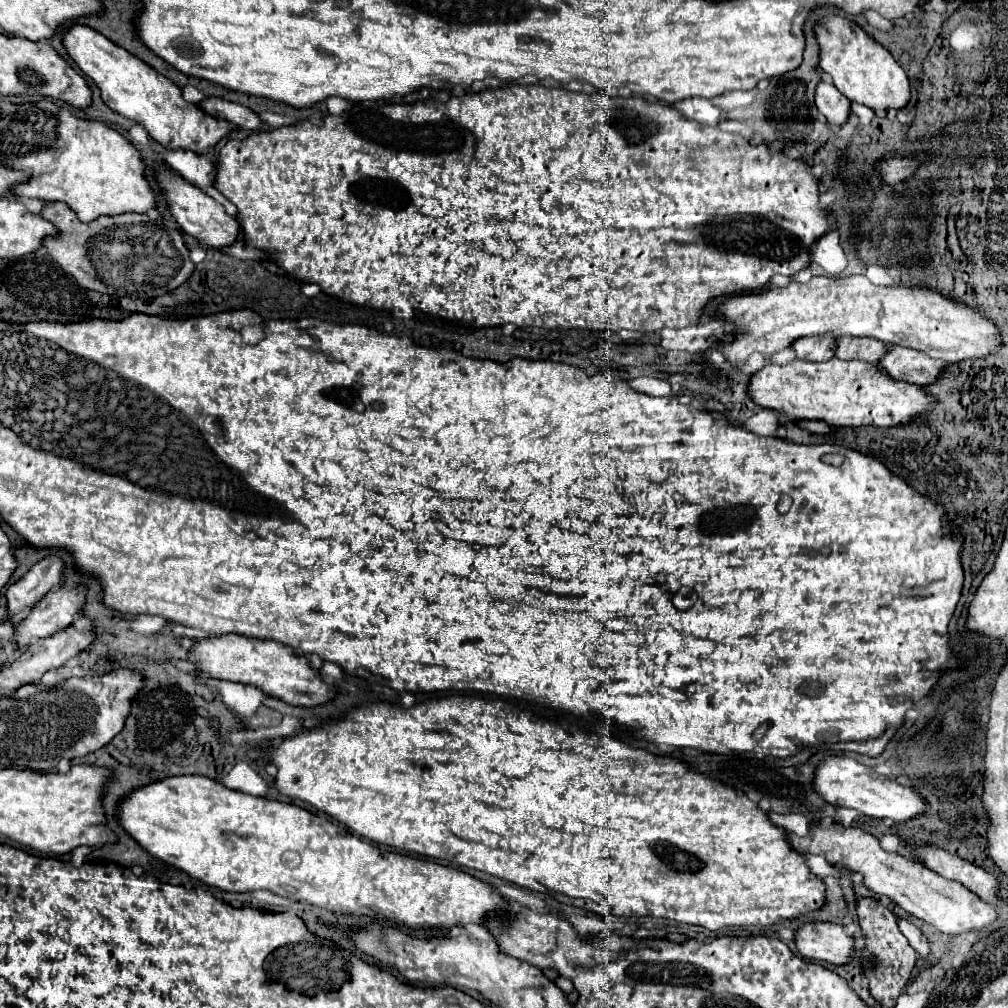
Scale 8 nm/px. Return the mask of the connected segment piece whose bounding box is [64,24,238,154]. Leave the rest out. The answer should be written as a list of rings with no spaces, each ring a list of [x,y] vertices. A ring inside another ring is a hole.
[[[72,26],[64,34],[64,46],[78,68],[98,84],[104,104],[124,118],[142,124],[146,132],[164,148],[182,148],[194,154],[208,154],[212,146],[238,130],[234,124],[216,120],[198,106],[186,102],[182,98],[182,90],[174,82],[88,26]]]

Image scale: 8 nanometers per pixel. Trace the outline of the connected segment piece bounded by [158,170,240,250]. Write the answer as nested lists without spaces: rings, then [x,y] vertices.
[[[162,170],[158,174],[158,184],[168,200],[168,206],[172,210],[172,216],[176,218],[176,222],[180,224],[180,228],[192,236],[196,242],[204,244],[206,248],[214,248],[214,250],[224,250],[226,246],[232,246],[238,238],[240,238],[240,224],[238,220],[230,218],[224,208],[210,198],[204,190],[200,190],[198,186],[186,182],[182,176],[178,176],[176,172],[170,170]]]

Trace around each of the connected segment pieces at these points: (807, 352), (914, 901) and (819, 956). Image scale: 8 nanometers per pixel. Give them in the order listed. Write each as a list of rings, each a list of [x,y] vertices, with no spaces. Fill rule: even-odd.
[[[832,332],[826,334],[812,334],[806,338],[796,340],[792,346],[802,360],[812,360],[812,362],[822,362],[834,358],[838,336]]]
[[[816,824],[810,828],[810,832],[812,838],[798,838],[790,834],[788,840],[802,854],[824,854],[830,864],[850,868],[856,874],[862,874],[864,884],[870,890],[874,890],[880,896],[888,896],[908,914],[932,924],[944,934],[962,934],[968,930],[978,930],[996,920],[996,910],[992,904],[986,904],[984,900],[976,898],[976,894],[972,894],[968,888],[942,878],[940,874],[932,872],[920,862],[906,860],[894,852],[884,852],[880,848],[880,842],[862,828],[844,828],[840,824],[832,824],[830,830],[824,830],[820,824]]]
[[[804,924],[796,932],[796,946],[804,958],[844,966],[854,956],[854,938],[840,924]]]

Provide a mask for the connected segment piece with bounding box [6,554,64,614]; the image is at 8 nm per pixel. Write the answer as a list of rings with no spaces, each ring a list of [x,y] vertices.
[[[46,556],[36,562],[22,580],[12,584],[6,592],[10,614],[20,612],[26,606],[34,606],[42,596],[60,584],[64,562],[60,556]]]

